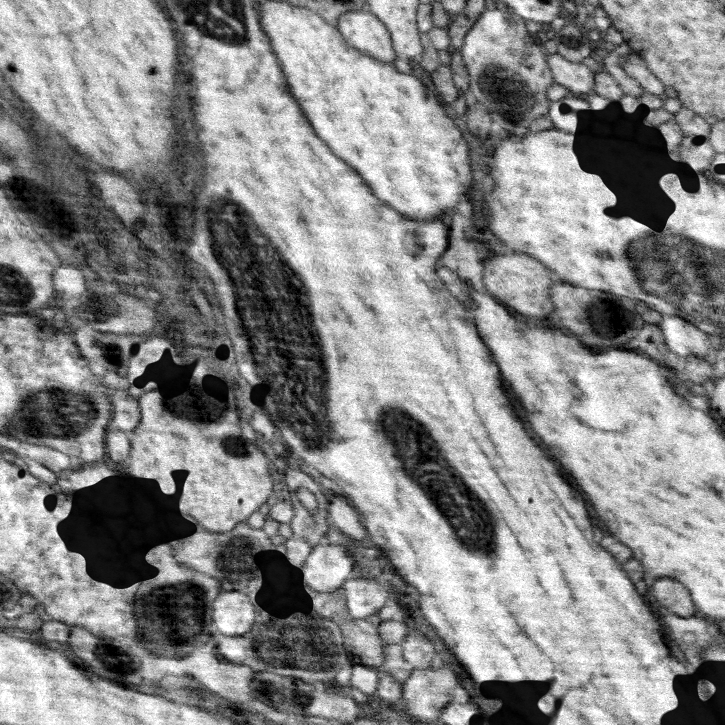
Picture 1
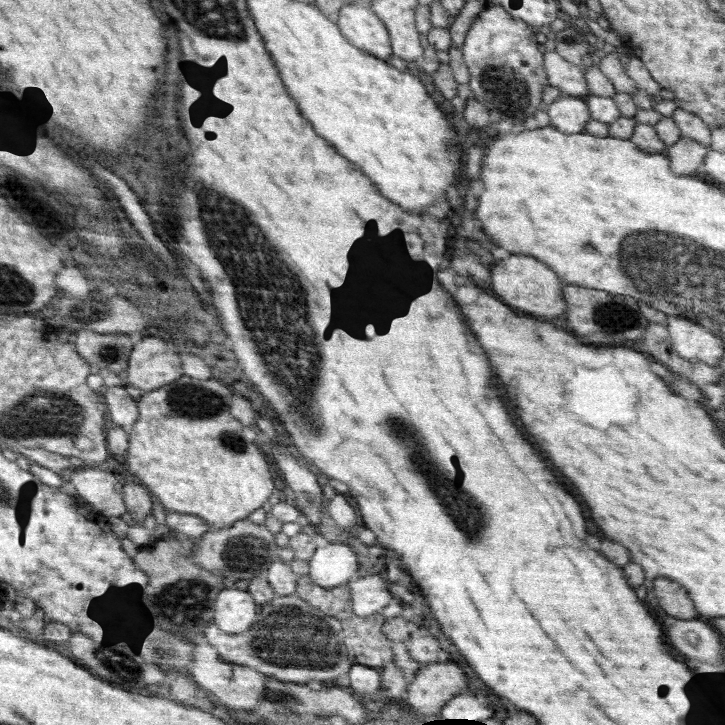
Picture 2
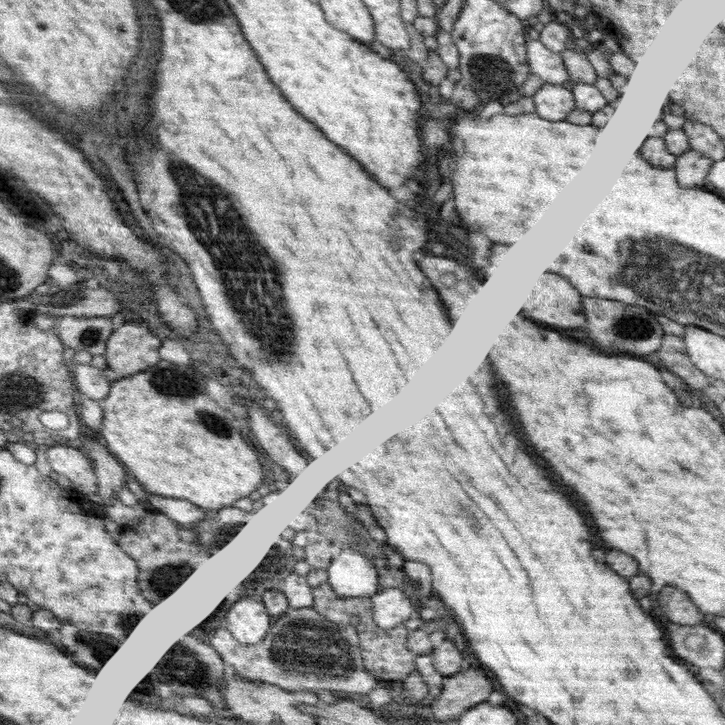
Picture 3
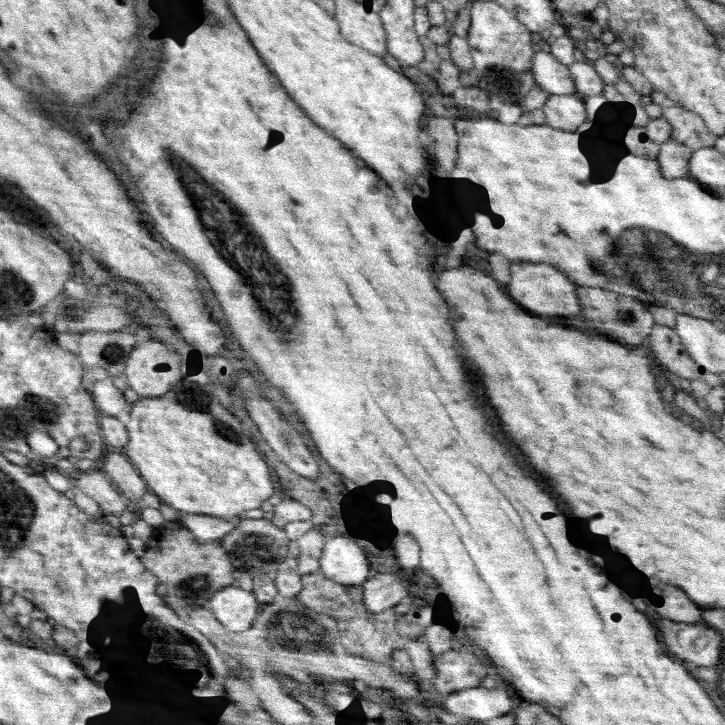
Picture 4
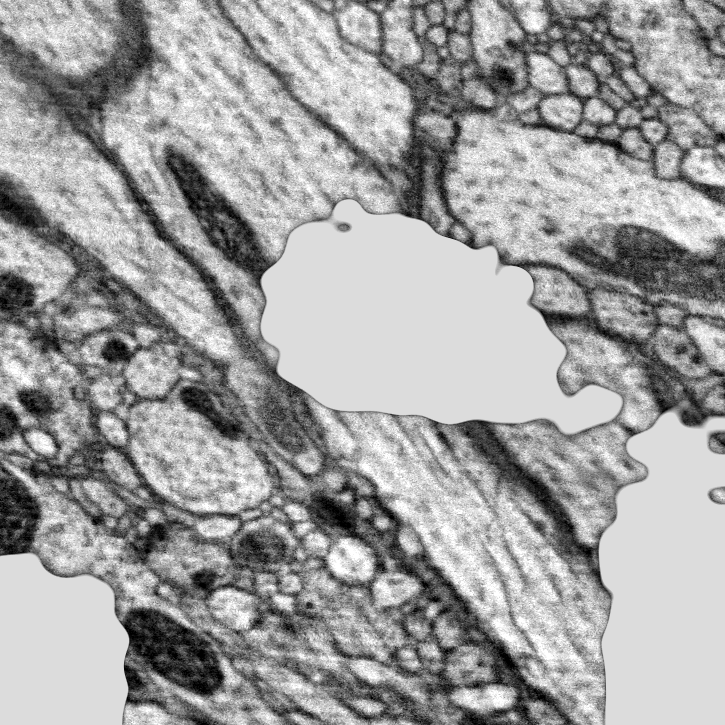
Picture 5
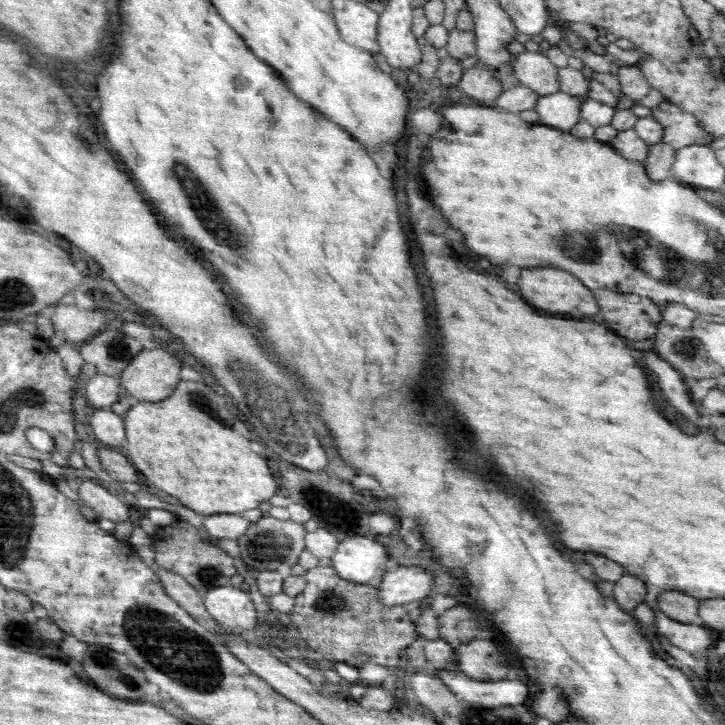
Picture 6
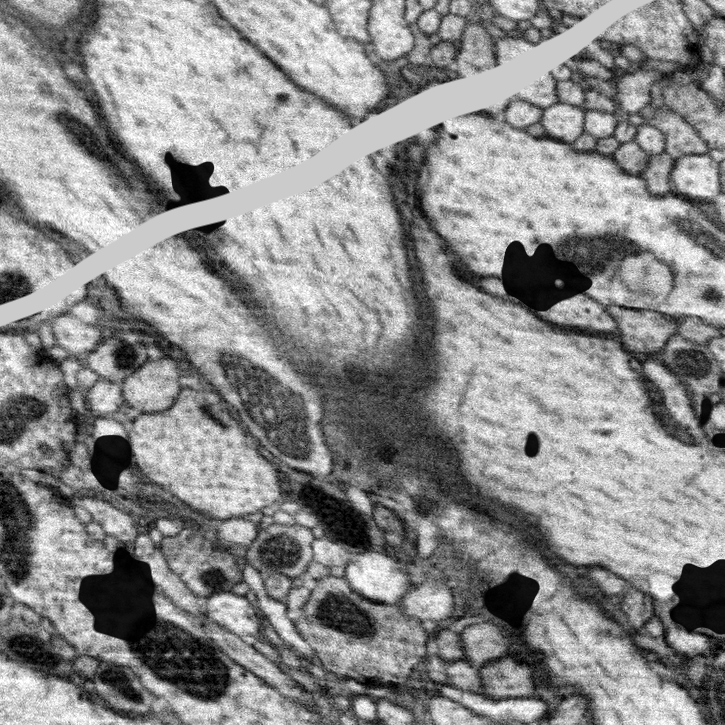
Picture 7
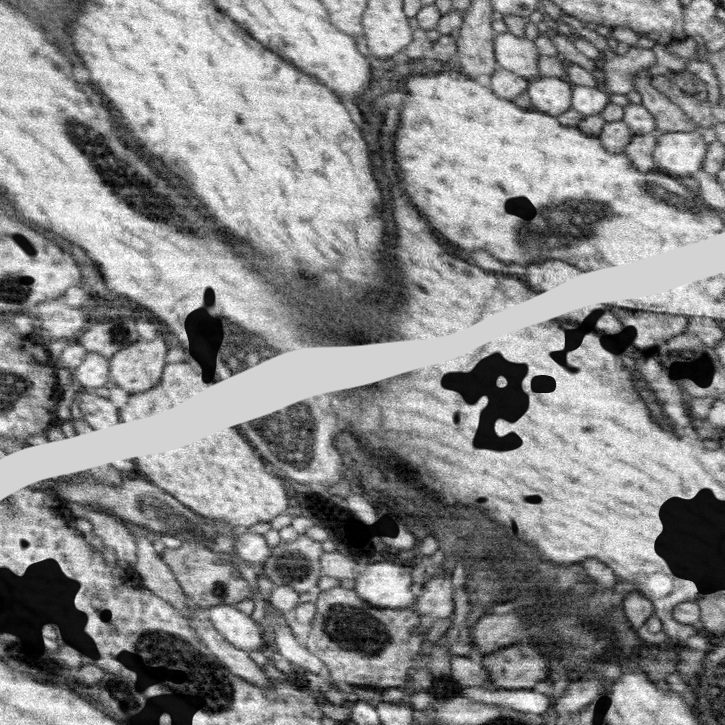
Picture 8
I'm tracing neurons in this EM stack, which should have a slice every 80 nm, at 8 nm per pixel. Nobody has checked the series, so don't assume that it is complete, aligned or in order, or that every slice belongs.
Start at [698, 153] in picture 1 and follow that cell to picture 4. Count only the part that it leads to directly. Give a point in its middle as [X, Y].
[674, 156]

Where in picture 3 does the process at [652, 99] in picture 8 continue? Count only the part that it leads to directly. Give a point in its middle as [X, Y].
[704, 139]

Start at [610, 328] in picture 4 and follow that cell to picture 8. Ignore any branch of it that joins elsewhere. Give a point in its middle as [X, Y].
[648, 331]

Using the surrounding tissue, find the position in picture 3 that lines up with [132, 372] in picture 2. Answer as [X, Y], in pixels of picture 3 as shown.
[111, 354]

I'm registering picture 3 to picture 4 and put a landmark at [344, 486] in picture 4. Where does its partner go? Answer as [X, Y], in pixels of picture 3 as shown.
[353, 494]

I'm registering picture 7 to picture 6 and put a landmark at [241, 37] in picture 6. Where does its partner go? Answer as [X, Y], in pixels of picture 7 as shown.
[237, 28]

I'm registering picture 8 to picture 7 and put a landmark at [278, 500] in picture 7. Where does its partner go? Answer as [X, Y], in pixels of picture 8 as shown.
[283, 514]

